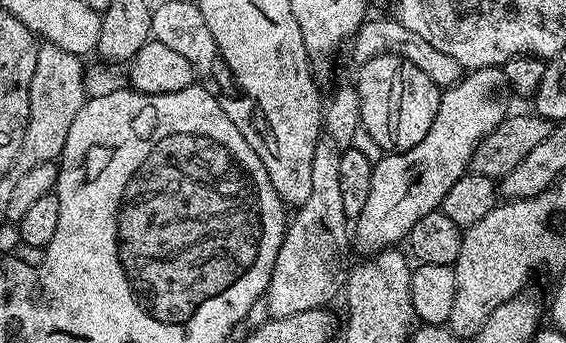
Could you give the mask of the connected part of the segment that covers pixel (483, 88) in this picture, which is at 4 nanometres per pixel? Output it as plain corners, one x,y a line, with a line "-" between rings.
477,67
440,94
437,117
422,141
408,151
384,154
383,160
375,163
369,201
365,201
365,209
353,223
353,243
355,239
356,245
367,253
394,248
406,240
425,213
440,210
445,193
453,189
453,181
470,168
475,146
509,114
499,91
511,91
503,68

